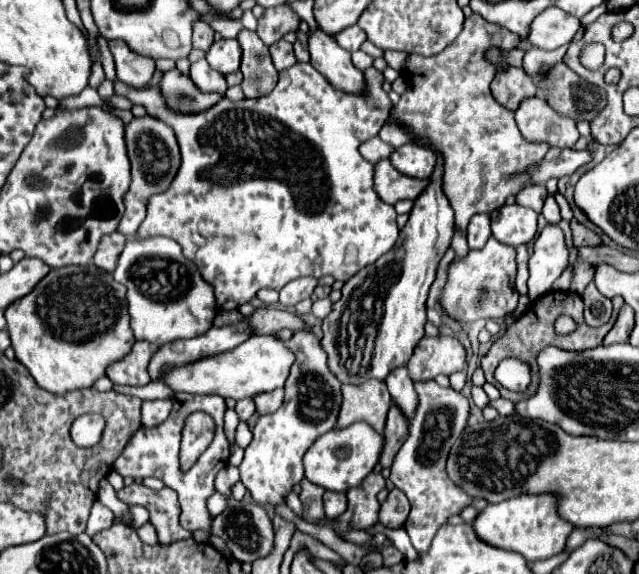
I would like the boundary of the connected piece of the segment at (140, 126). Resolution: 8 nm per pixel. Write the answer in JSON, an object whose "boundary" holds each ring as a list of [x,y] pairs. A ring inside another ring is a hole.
{"boundary":[[[148,113],[144,117],[132,117],[132,121],[124,125],[124,139],[126,139],[126,149],[128,149],[128,159],[132,165],[132,183],[124,195],[126,211],[118,225],[118,231],[124,237],[132,237],[136,235],[140,223],[146,217],[148,199],[156,193],[166,191],[168,185],[172,183],[180,167],[180,151],[178,151],[178,143],[176,143],[172,127]]]}

